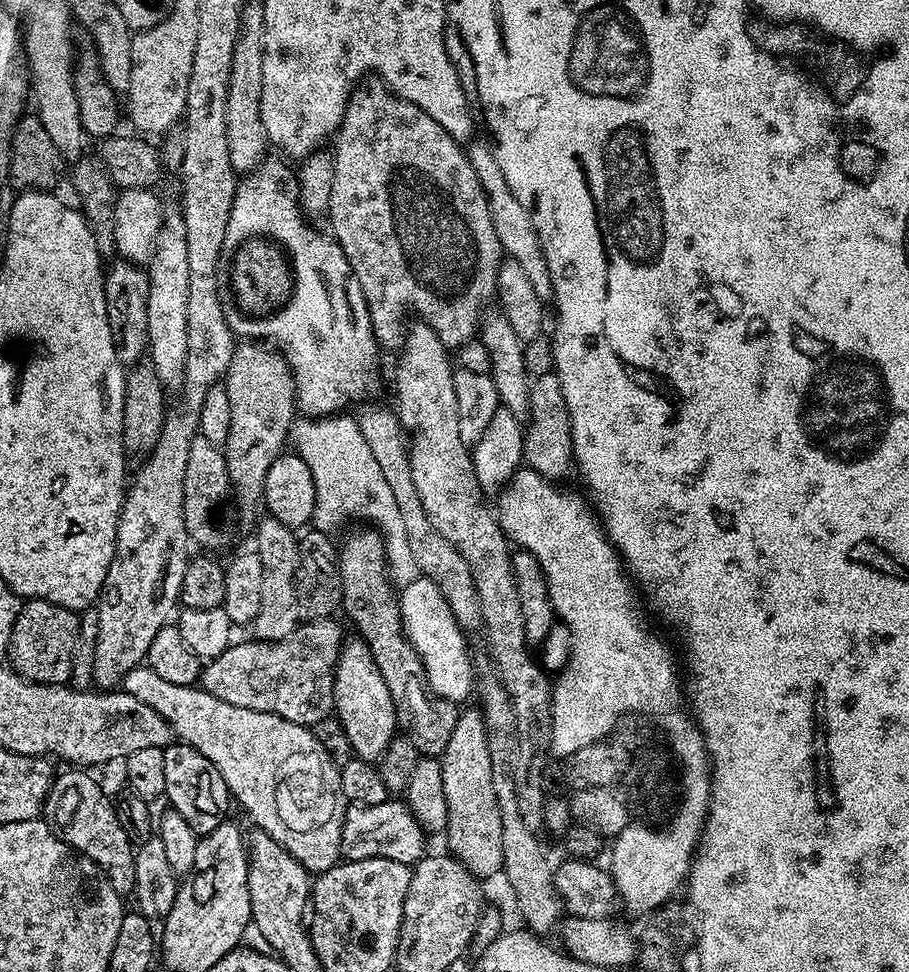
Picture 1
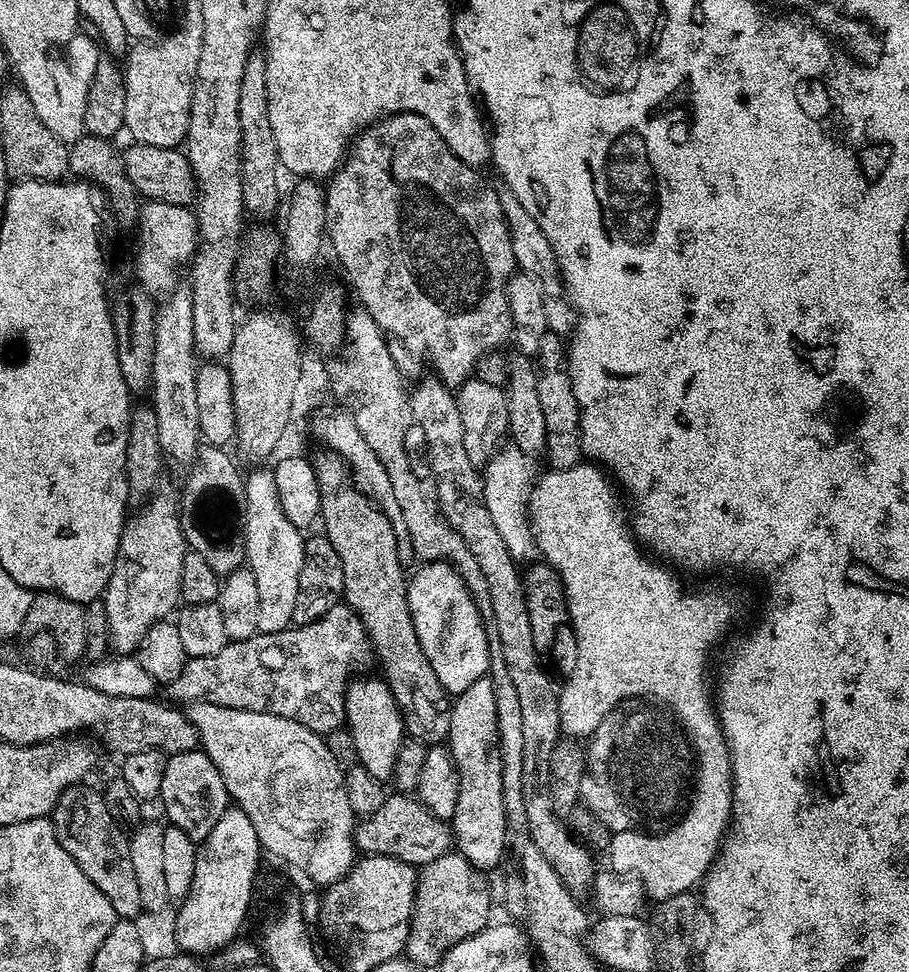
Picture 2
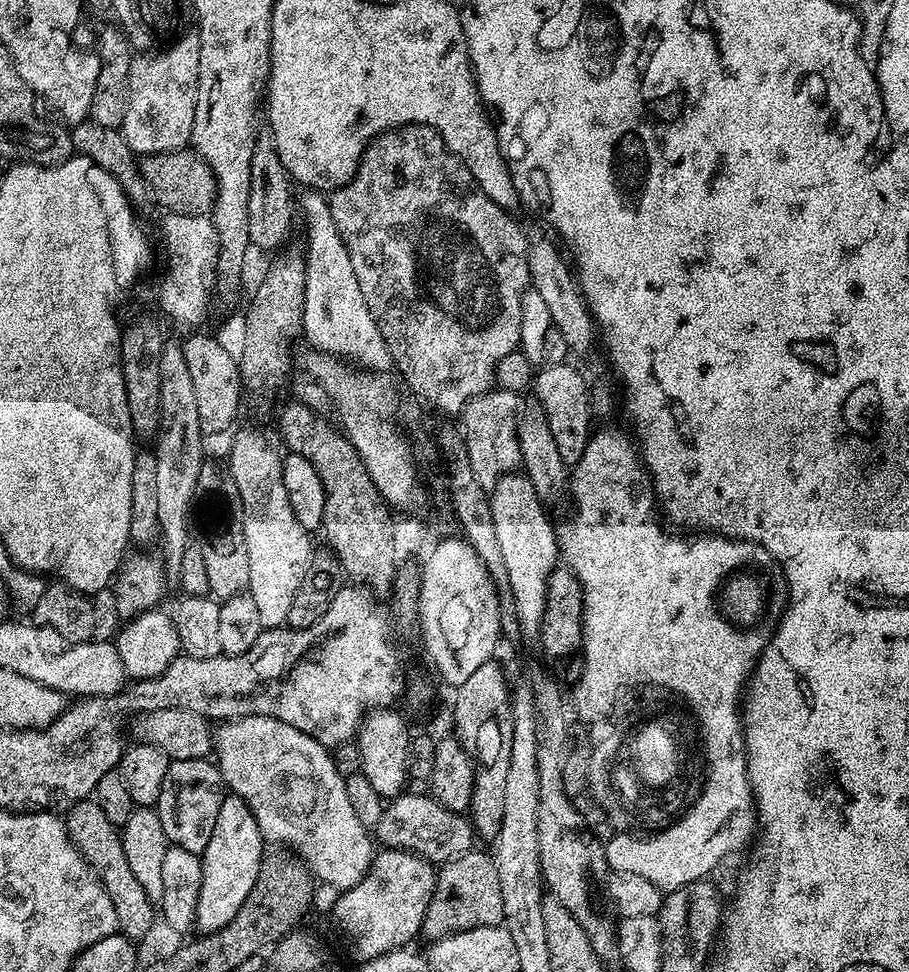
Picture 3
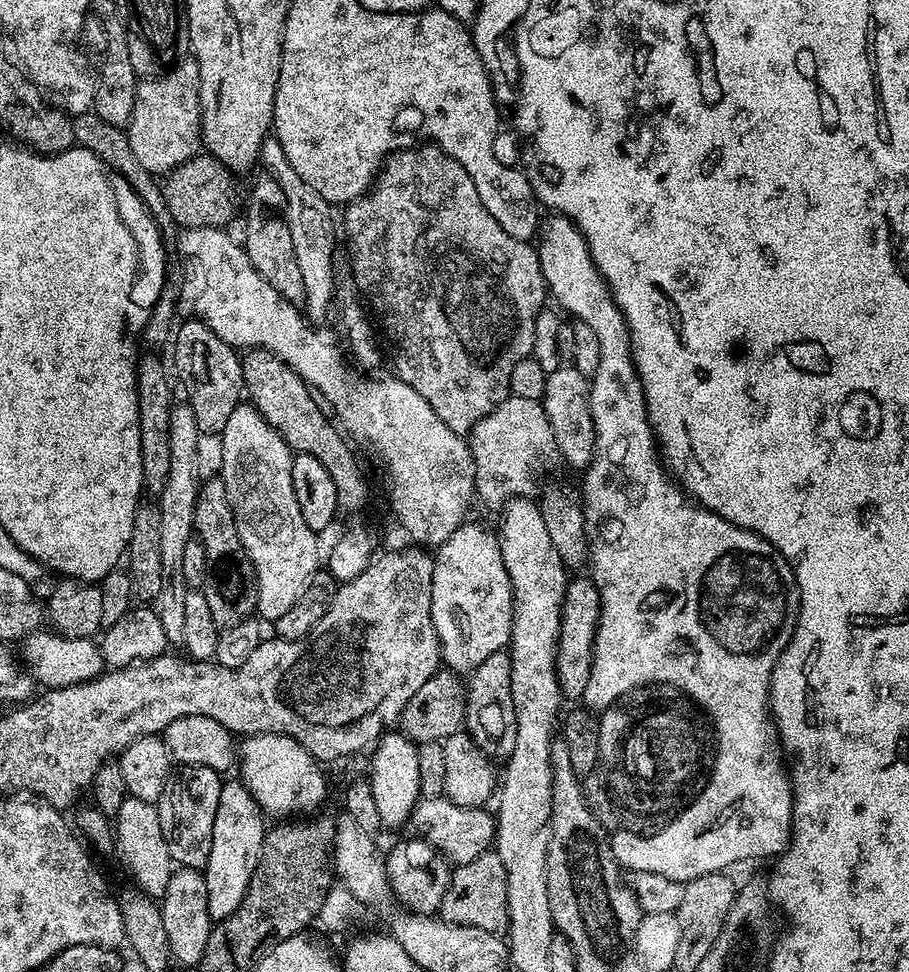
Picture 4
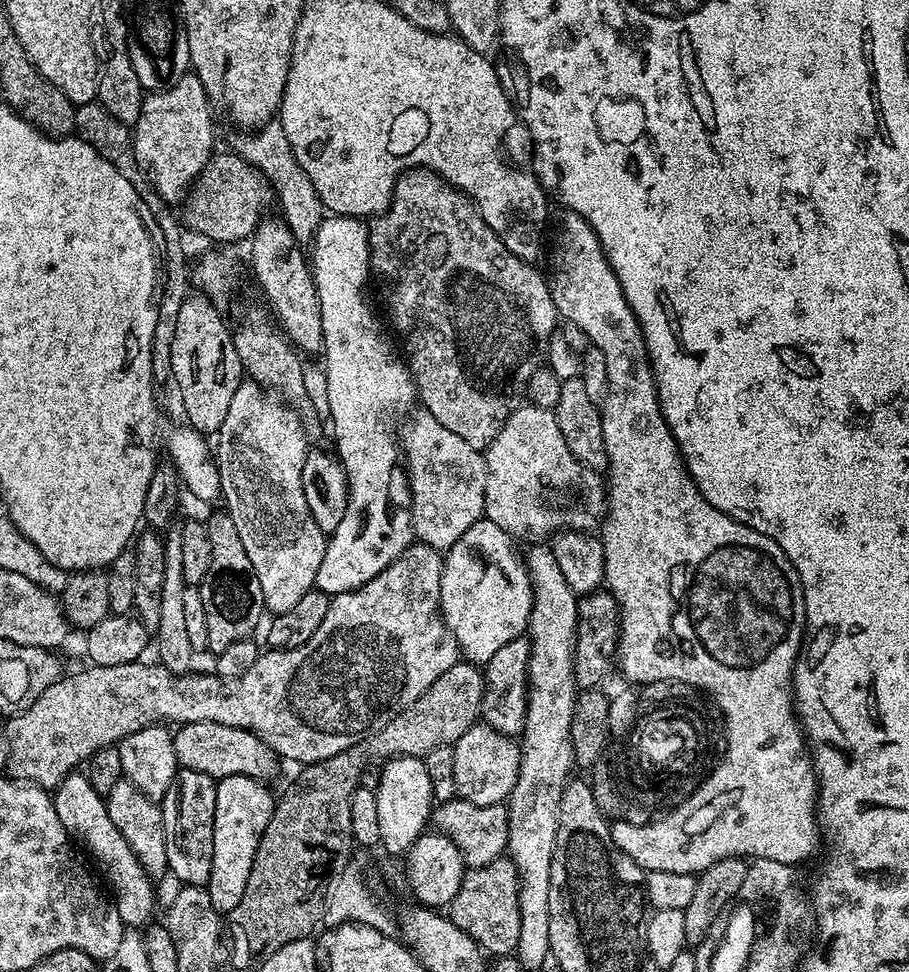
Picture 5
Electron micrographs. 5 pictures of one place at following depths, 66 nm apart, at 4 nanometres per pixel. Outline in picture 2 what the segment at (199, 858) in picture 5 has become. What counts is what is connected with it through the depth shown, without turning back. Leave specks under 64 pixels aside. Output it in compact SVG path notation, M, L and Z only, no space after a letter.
M202 750L174 752L166 759L166 770L162 774L162 790L158 797L164 803L164 812L168 815L167 823L182 830L192 840L202 842L214 830L218 818L230 806L230 797L218 766Z

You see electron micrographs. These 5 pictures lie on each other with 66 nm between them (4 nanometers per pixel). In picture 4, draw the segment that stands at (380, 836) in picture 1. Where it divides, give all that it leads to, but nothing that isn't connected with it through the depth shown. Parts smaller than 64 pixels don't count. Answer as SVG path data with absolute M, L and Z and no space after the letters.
M445 795L438 798L417 800L407 827L413 828L415 835L435 848L445 860L453 865L474 862L478 854L489 851L496 839L496 818L487 807L467 808L450 802Z

